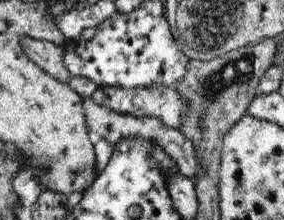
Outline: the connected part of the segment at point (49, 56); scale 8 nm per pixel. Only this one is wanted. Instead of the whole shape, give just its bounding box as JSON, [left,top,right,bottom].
[22,37,75,84]

